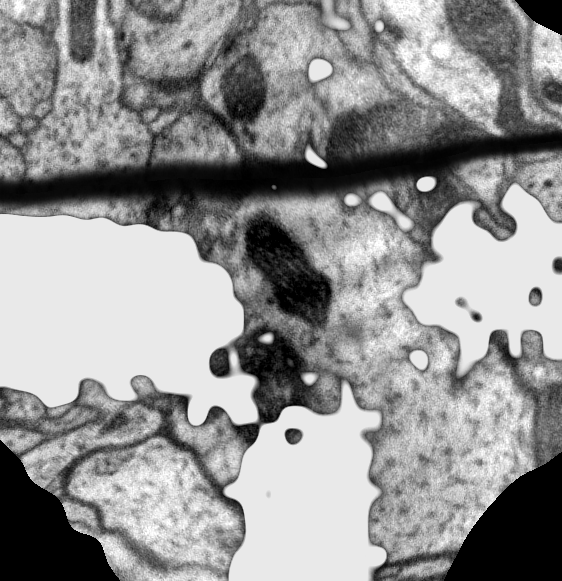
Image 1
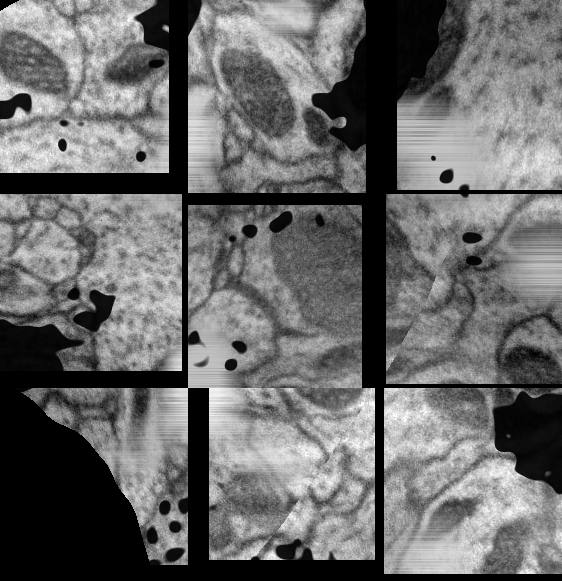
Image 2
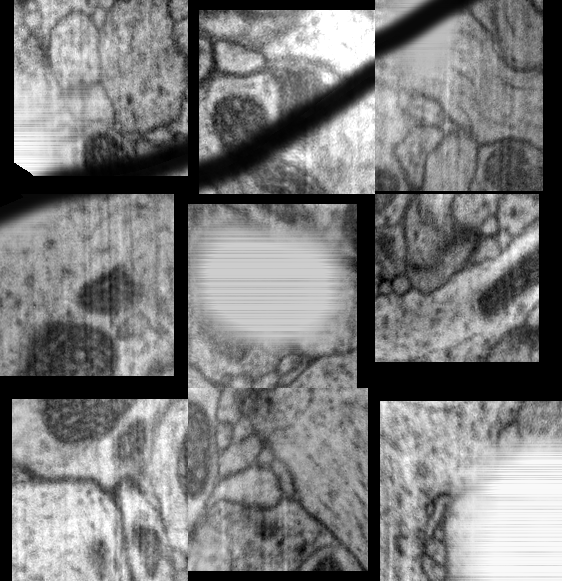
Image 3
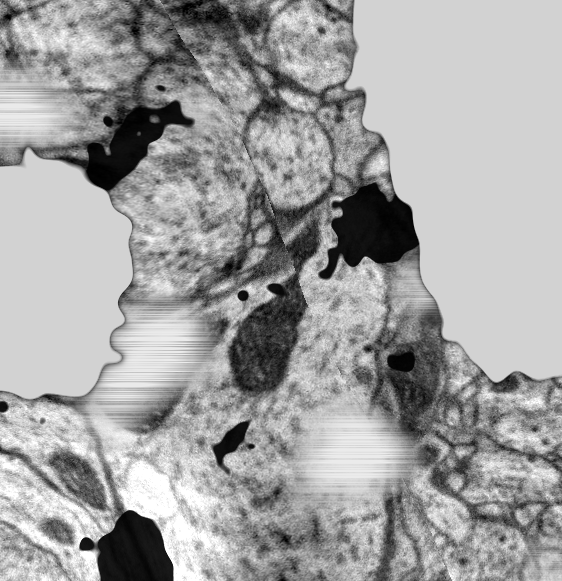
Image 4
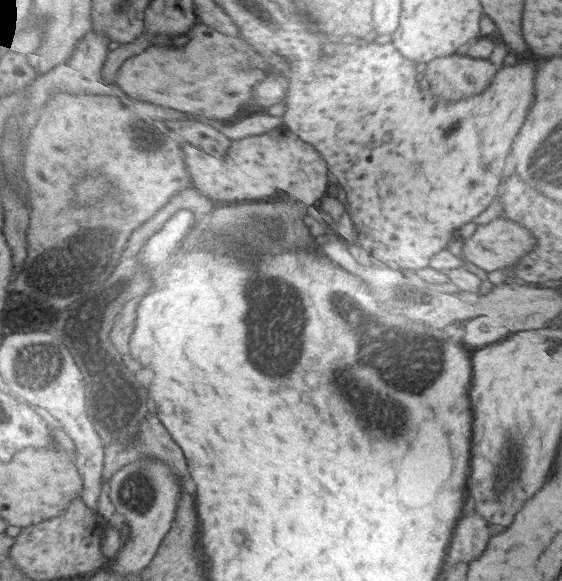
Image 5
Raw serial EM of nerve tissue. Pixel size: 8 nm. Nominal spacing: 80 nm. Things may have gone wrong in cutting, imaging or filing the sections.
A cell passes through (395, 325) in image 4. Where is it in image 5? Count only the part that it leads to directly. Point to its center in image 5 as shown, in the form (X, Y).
(119, 331)

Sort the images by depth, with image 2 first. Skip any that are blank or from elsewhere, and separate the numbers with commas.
2, 3, 1, 5, 4

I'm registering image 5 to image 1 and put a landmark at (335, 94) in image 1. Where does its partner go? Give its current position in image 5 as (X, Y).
(78, 218)

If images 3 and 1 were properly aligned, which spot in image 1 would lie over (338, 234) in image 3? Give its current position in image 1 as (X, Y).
(251, 130)

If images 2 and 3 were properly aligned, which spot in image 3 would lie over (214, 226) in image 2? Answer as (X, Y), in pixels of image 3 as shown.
(287, 395)

